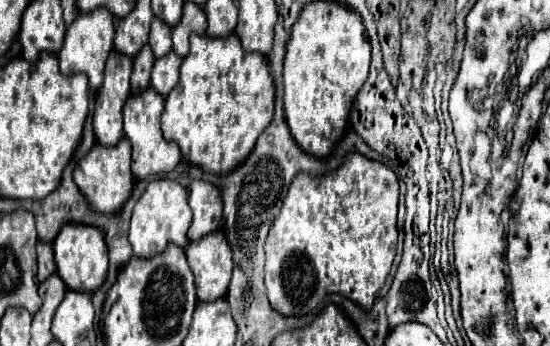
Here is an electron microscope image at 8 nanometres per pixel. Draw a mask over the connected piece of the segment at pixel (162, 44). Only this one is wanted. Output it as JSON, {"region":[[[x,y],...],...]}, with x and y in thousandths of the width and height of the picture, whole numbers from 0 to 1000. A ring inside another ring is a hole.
{"region":[[[280,55],[273,78],[273,113],[269,130],[280,142],[284,165],[295,165],[313,147],[313,78],[305,78],[298,61]]]}

